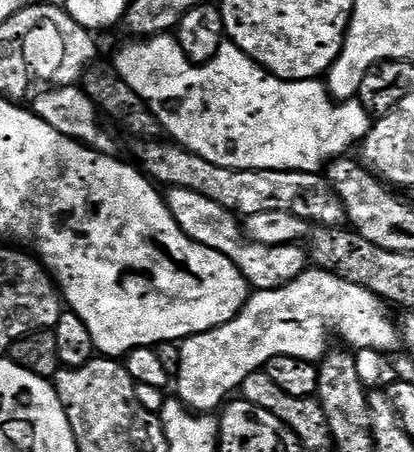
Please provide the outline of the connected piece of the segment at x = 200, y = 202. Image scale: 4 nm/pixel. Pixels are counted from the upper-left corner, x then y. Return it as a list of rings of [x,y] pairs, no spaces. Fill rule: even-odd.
[[[169,188],[166,199],[168,209],[174,214],[182,231],[190,238],[194,238],[194,242],[226,254],[226,258],[230,258],[230,262],[238,266],[238,270],[253,289],[270,290],[289,284],[309,267],[310,257],[299,243],[268,246],[249,239],[236,213],[226,210],[226,206],[218,206],[218,202],[210,202],[210,198],[202,194],[194,194],[182,188]]]

